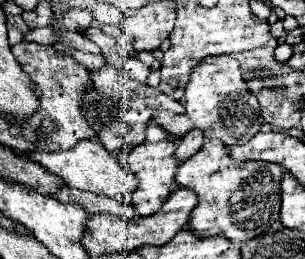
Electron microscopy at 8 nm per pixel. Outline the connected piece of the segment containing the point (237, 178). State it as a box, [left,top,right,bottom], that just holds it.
[175,140,257,242]

